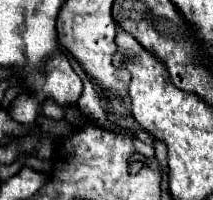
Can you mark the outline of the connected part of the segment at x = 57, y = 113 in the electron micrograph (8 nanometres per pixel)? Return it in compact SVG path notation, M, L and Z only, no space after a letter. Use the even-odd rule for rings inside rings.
M48 99L43 104L43 115L47 118L59 121L64 118L62 107L56 104L52 99Z

